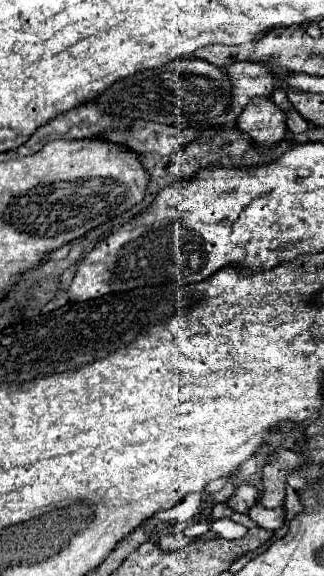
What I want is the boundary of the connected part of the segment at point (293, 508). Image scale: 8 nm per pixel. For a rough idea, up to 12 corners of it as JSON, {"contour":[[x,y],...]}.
{"contour":[[287,488],[287,518],[303,512],[303,504],[293,488]]}

